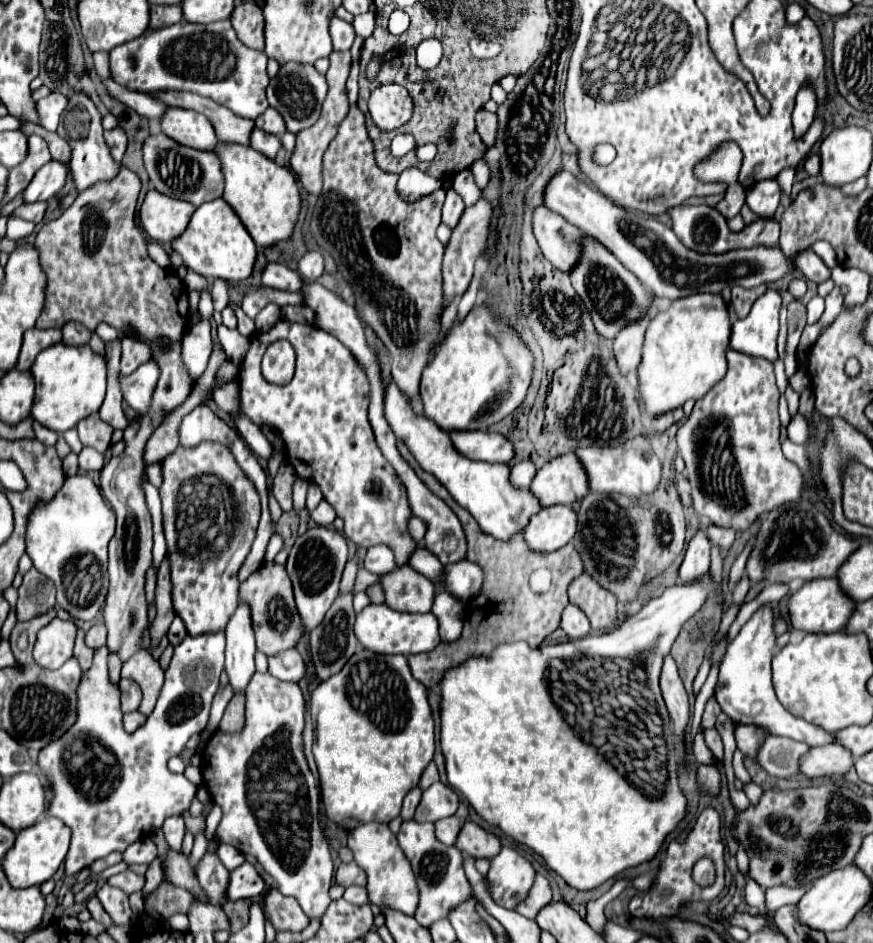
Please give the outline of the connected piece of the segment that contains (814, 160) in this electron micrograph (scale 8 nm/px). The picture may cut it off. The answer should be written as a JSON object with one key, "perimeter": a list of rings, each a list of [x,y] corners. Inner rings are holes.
{"perimeter":[[[818,153],[808,155],[808,159],[806,159],[806,163],[804,163],[804,169],[808,171],[808,175],[818,177],[818,175],[820,175],[820,155],[818,155]]]}

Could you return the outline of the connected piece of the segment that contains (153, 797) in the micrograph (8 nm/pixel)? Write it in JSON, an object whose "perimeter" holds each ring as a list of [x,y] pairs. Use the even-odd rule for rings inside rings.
{"perimeter":[[[224,633],[222,635],[198,635],[186,637],[172,655],[170,667],[164,673],[164,685],[160,689],[154,711],[148,721],[134,733],[126,733],[121,710],[120,687],[110,681],[106,665],[108,649],[96,649],[92,667],[82,673],[80,685],[76,687],[76,721],[74,725],[54,743],[46,745],[38,753],[38,767],[44,779],[50,783],[50,801],[46,813],[62,819],[72,829],[72,845],[64,861],[64,873],[76,875],[80,869],[90,867],[96,859],[106,857],[110,851],[124,851],[134,839],[140,839],[158,821],[158,827],[170,815],[182,815],[190,809],[196,795],[196,785],[192,785],[184,775],[172,773],[166,763],[170,757],[180,755],[190,735],[200,733],[210,715],[210,703],[218,691],[218,679],[224,669]]]}

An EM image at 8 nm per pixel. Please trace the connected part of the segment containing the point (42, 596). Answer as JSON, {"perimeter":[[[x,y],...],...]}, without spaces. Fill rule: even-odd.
{"perimeter":[[[34,567],[24,575],[24,581],[18,593],[20,593],[20,599],[16,605],[18,621],[30,621],[38,615],[48,613],[56,605],[54,583]]]}

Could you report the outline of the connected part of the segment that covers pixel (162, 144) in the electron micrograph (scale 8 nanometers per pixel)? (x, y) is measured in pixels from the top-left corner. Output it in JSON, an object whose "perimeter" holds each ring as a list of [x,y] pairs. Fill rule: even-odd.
{"perimeter":[[[164,133],[148,137],[144,143],[144,167],[150,175],[150,183],[156,191],[192,203],[194,207],[202,205],[204,201],[218,199],[222,195],[222,173],[218,157],[212,151],[198,151],[186,145],[176,143],[174,139],[166,137]]]}

